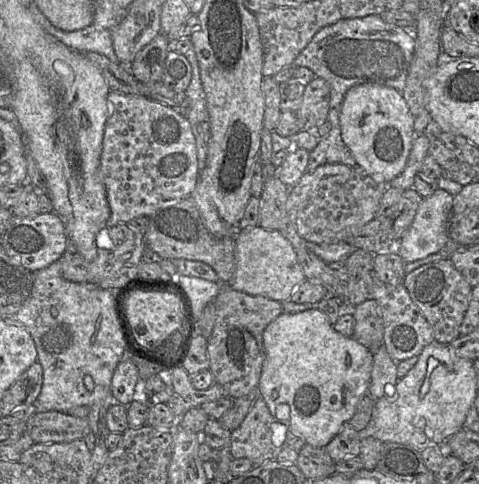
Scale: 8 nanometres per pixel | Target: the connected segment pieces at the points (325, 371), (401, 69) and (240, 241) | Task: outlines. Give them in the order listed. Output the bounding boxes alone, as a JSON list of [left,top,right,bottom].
[[258,308,373,447],[293,15,416,172],[224,226,305,302]]

